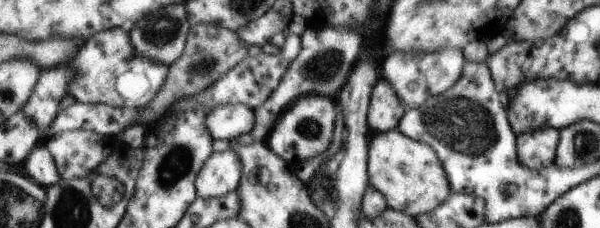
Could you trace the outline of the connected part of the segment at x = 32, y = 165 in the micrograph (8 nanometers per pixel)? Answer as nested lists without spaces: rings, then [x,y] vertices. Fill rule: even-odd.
[[[46,143],[32,151],[32,154],[25,162],[24,171],[47,189],[60,183],[64,178],[60,173],[60,169],[58,169],[54,154]]]

